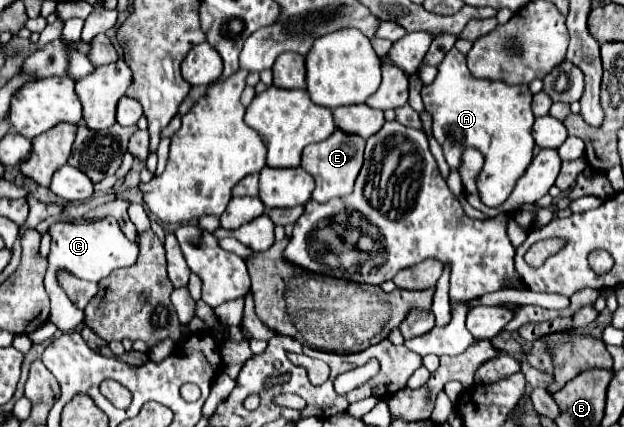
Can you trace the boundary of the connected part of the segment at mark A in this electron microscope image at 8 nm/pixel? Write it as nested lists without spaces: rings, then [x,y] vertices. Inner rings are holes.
[[[455,47],[437,69],[439,73],[433,83],[421,89],[425,111],[433,119],[433,137],[445,149],[449,167],[457,171],[465,147],[475,147],[483,153],[485,165],[477,178],[479,199],[487,207],[499,207],[507,201],[533,157],[535,141],[531,127],[535,117],[531,113],[531,91],[527,85],[507,85],[503,81],[473,77],[467,69],[465,55]]]

